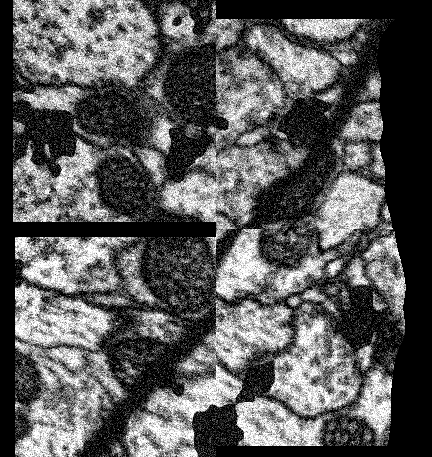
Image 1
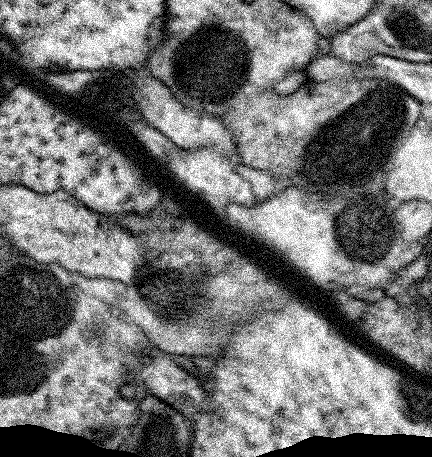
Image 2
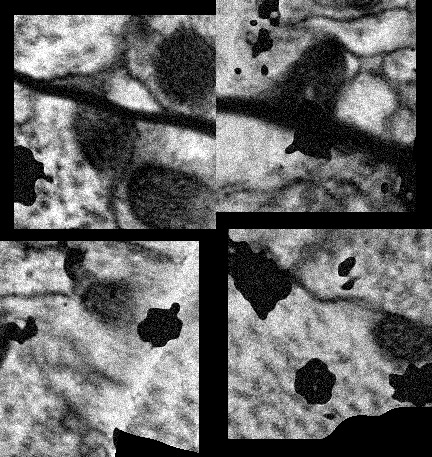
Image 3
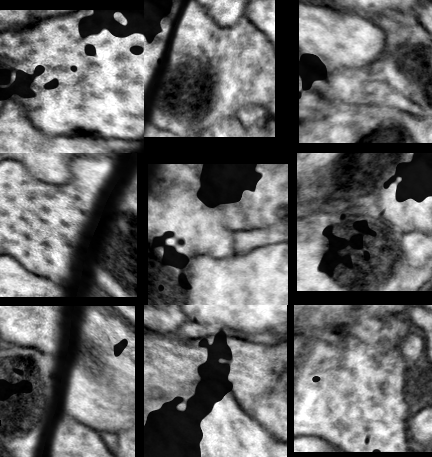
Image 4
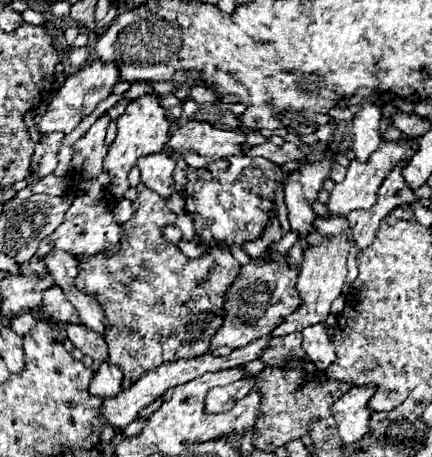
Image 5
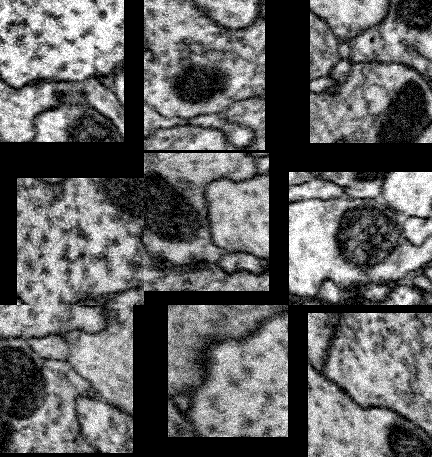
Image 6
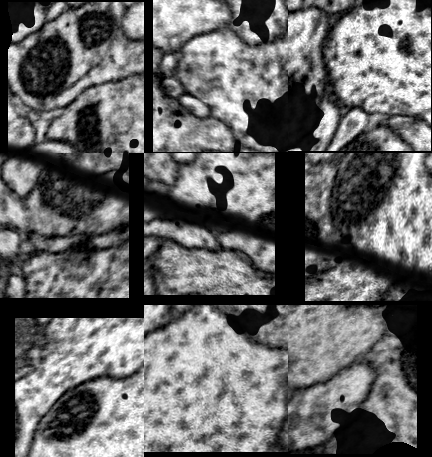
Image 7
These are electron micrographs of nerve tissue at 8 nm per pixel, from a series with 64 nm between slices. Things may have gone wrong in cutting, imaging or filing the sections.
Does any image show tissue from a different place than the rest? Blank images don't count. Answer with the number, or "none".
5

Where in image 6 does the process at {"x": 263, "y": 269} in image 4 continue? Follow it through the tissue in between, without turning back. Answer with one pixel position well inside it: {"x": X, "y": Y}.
{"x": 348, "y": 239}

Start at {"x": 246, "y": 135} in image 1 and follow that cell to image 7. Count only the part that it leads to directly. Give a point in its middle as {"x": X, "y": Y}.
{"x": 193, "y": 105}

